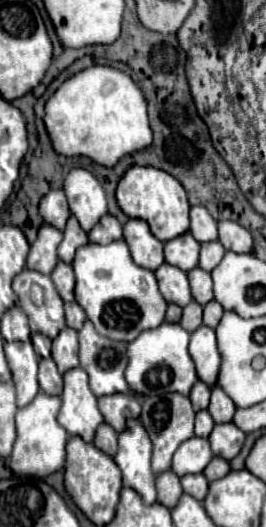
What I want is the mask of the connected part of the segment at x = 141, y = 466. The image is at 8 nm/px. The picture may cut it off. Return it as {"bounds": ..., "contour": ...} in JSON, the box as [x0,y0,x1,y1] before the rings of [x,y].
{"bounds":[115,420,157,504],"contour":[[[129,420],[127,430],[119,434],[115,462],[123,472],[123,486],[137,490],[145,504],[157,502],[155,476],[151,472],[151,440],[139,420]]]}

